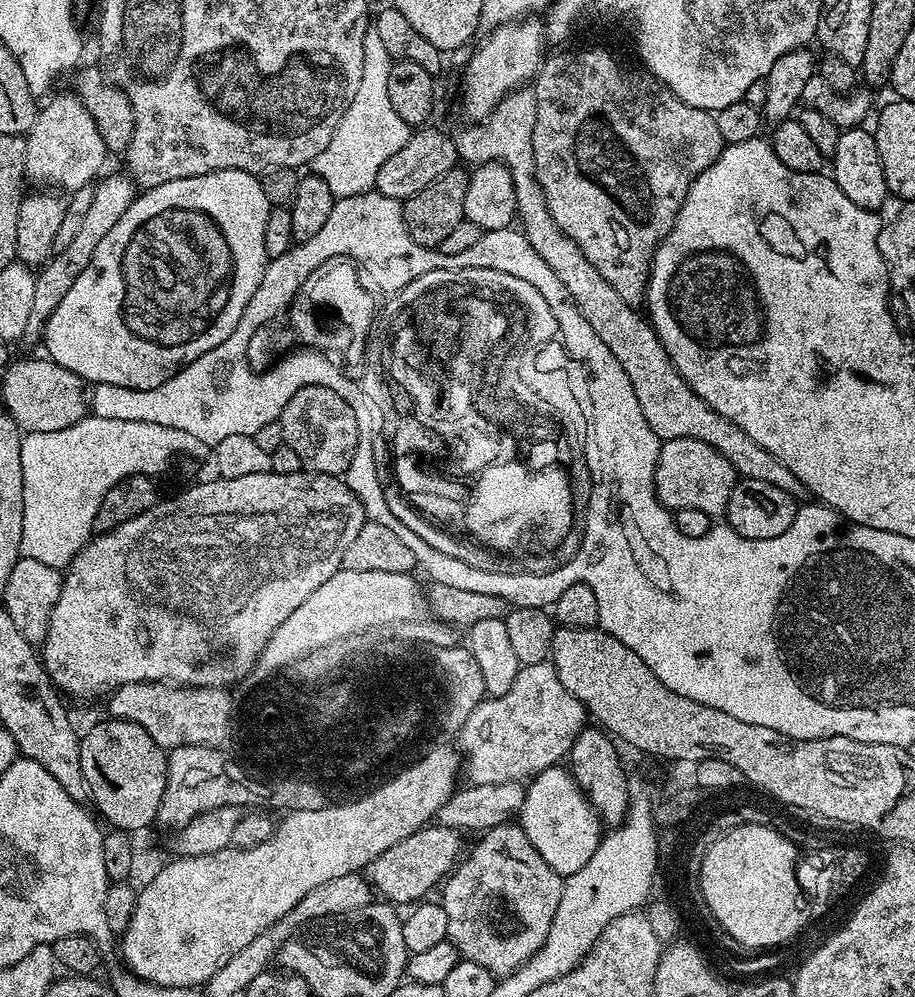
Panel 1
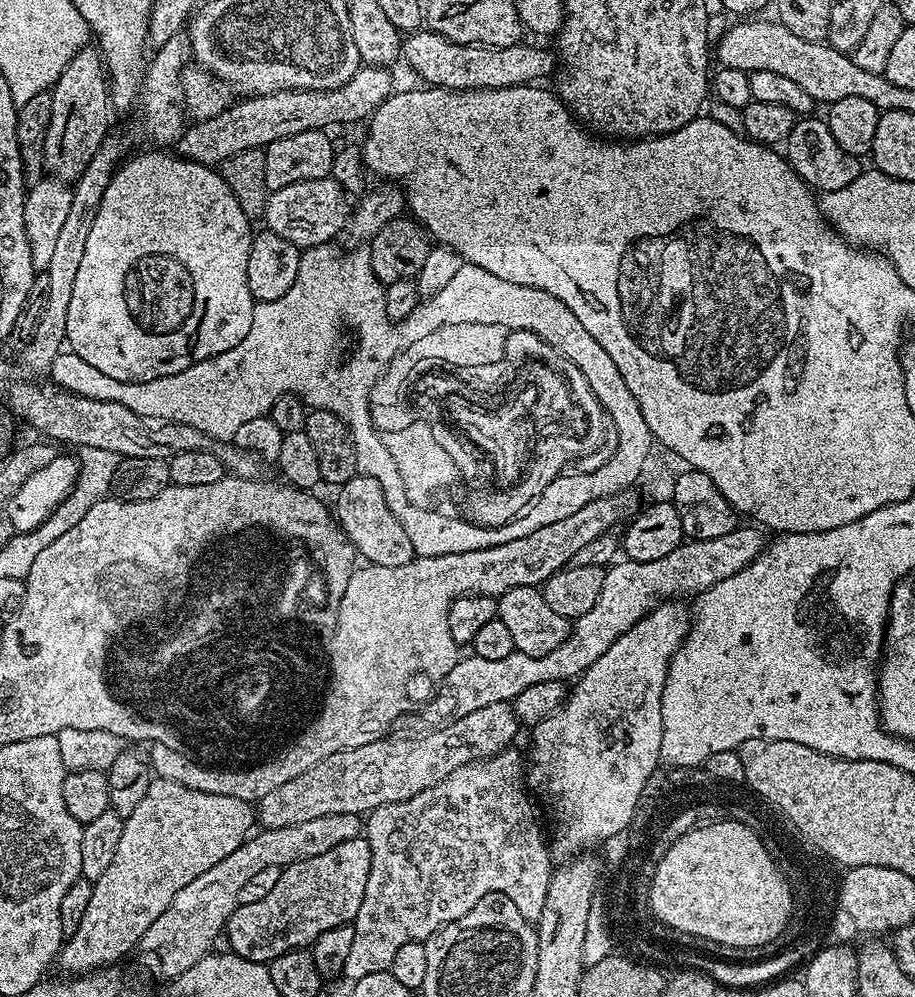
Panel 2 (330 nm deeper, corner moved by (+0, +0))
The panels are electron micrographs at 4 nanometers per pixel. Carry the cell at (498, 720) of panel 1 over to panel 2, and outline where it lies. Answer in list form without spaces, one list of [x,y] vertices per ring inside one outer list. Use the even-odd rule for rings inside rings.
[[[493,702],[425,737],[401,735],[398,740],[375,740],[354,750],[330,754],[330,758],[322,758],[318,766],[310,766],[306,774],[298,774],[298,778],[278,786],[278,790],[266,794],[266,798],[255,805],[259,827],[295,826],[325,814],[360,816],[373,812],[378,806],[406,802],[406,798],[430,790],[430,786],[442,782],[442,778],[454,774],[454,770],[503,752],[513,743],[516,728],[518,721],[511,703]]]

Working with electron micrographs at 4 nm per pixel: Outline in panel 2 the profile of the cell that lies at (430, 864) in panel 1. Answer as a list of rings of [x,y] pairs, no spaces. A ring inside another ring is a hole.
[[[363,835],[326,850],[326,854],[289,864],[266,898],[237,904],[228,919],[227,947],[235,956],[259,964],[268,964],[287,952],[307,949],[326,930],[356,919],[362,894],[366,894],[366,878],[370,878],[370,846]]]

